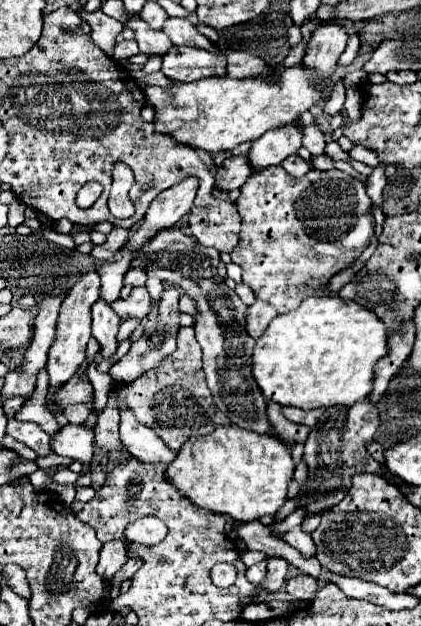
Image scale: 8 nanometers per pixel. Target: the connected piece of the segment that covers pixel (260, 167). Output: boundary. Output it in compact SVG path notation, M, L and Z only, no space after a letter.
M294 123L278 131L268 131L252 143L248 151L248 163L254 173L264 171L266 167L280 165L288 155L296 153L302 147L302 133L292 125Z

